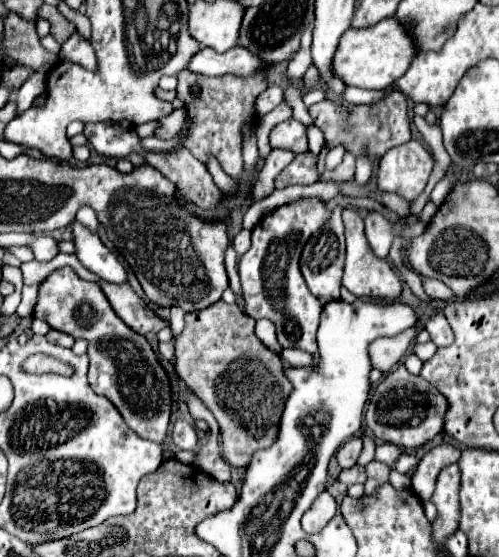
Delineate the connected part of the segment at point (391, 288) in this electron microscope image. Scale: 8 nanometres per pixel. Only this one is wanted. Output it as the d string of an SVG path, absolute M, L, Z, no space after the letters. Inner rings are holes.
M356 209L344 211L344 225L346 225L346 265L344 265L344 277L342 285L352 291L358 297L380 297L394 301L402 293L402 279L394 273L388 259L380 259L374 255L372 247L368 245L366 233L364 233L364 221Z

